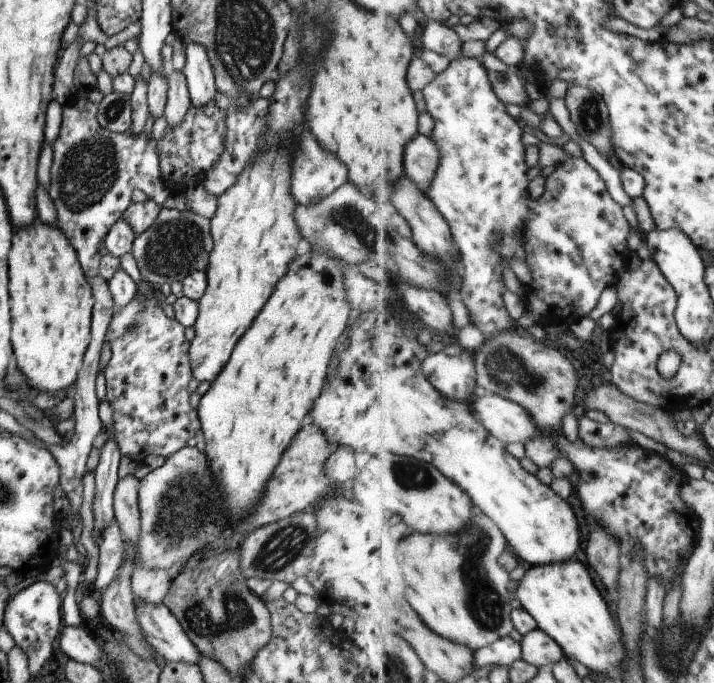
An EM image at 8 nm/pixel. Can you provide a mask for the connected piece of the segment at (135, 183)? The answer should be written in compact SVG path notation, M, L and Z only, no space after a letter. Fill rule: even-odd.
M95 87L76 88L73 97L67 98L67 102L61 105L61 120L59 134L53 140L53 164L49 172L49 188L47 194L55 207L56 227L65 235L69 244L77 255L81 270L87 282L98 276L97 265L101 255L99 249L110 226L122 218L123 211L130 203L132 190L139 189L146 194L147 199L153 200L161 207L168 196L168 190L164 186L164 179L158 169L158 156L156 142L152 134L141 131L133 134L129 129L125 132L114 133L103 128L96 119L98 103L103 95Z

